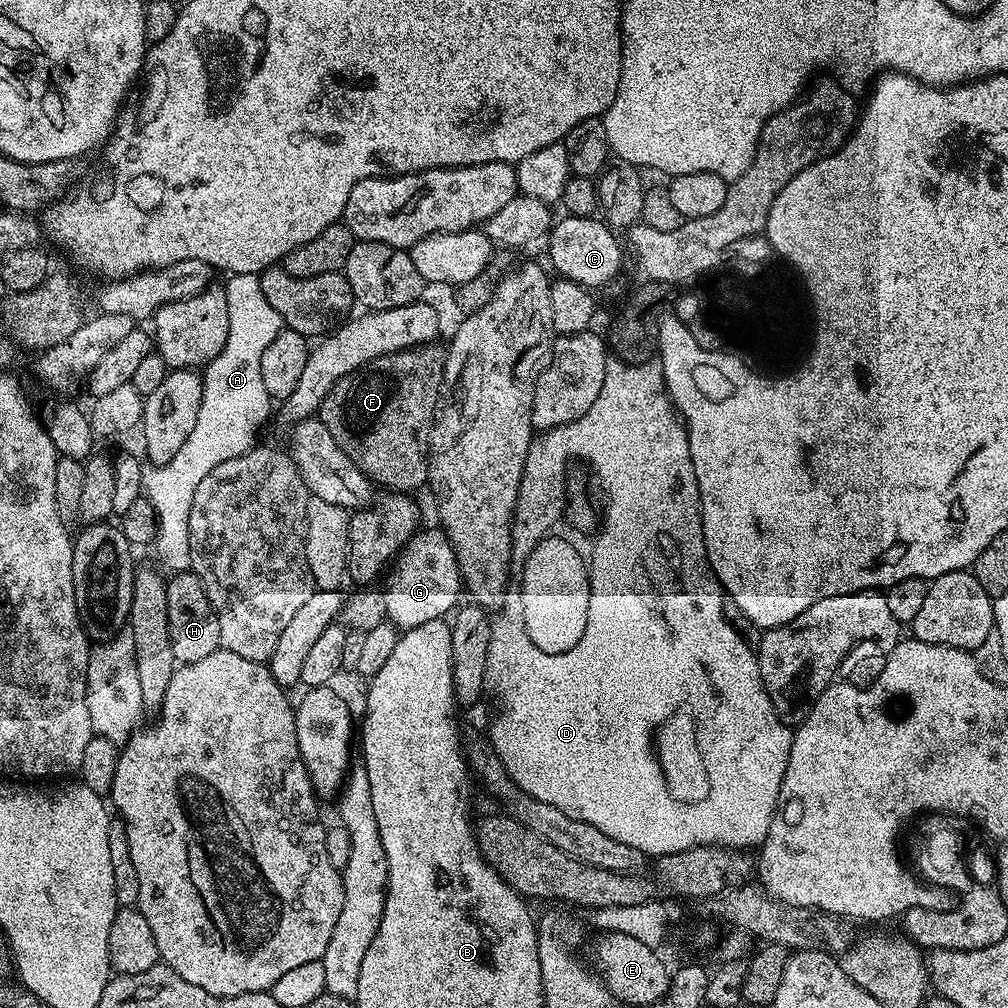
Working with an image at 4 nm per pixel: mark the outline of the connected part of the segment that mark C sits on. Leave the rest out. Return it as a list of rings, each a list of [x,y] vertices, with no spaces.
[[[567,214],[561,215],[560,217],[553,223],[547,237],[546,237],[546,243],[548,243],[548,260],[550,263],[552,263],[551,271],[555,273],[557,277],[566,279],[566,280],[573,280],[574,282],[578,282],[582,287],[587,288],[589,290],[597,290],[596,288],[600,288],[603,286],[603,284],[608,284],[611,282],[612,279],[615,278],[616,275],[620,272],[620,267],[624,264],[624,252],[625,249],[622,247],[620,249],[620,244],[618,241],[616,241],[617,233],[613,231],[613,229],[609,228],[607,223],[603,219],[597,218],[596,216],[570,216]]]

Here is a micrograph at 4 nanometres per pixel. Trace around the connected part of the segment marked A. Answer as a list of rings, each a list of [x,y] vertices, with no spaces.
[[[234,272],[227,280],[223,289],[230,310],[230,334],[226,334],[222,354],[214,357],[203,369],[204,389],[202,406],[198,406],[198,422],[194,422],[190,438],[182,442],[182,450],[178,450],[170,462],[149,467],[143,473],[143,495],[156,515],[154,549],[163,566],[174,574],[189,571],[192,567],[188,541],[190,506],[194,506],[194,490],[198,490],[198,482],[202,482],[214,466],[222,466],[222,462],[238,458],[257,447],[256,435],[268,415],[274,412],[272,395],[262,383],[262,354],[266,346],[284,331],[284,319],[262,295],[259,275]]]

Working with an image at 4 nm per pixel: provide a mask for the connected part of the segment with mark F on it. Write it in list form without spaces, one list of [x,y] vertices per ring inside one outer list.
[[[439,343],[407,348],[394,354],[374,358],[361,368],[343,376],[320,403],[318,419],[334,434],[334,442],[366,473],[373,485],[381,489],[415,493],[415,488],[428,484],[428,450],[432,442],[432,425],[442,404],[444,360],[446,352]]]

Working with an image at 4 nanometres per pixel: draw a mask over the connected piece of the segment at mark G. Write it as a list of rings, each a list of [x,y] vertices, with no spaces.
[[[426,528],[417,531],[400,549],[387,573],[388,581],[382,585],[387,619],[400,630],[422,626],[422,622],[443,620],[461,603],[462,581],[454,546],[443,528]]]

